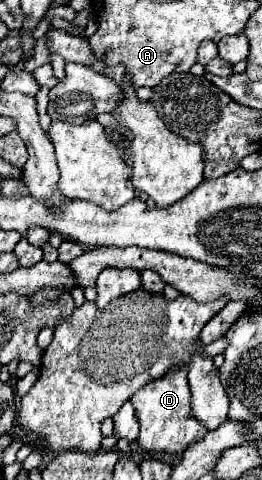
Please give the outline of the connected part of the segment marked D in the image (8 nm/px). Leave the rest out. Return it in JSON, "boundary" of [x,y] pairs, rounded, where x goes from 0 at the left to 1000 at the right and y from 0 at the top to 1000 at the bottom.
{"boundary":[[[656,765],[634,781],[618,781],[618,790],[573,794],[550,806],[534,806],[511,819],[511,827],[496,831],[511,844],[511,856],[519,856],[527,881],[534,881],[527,923],[565,944],[687,952],[740,915],[763,915],[794,898],[733,865],[725,810],[718,810],[710,777],[718,777],[710,765]]]}

